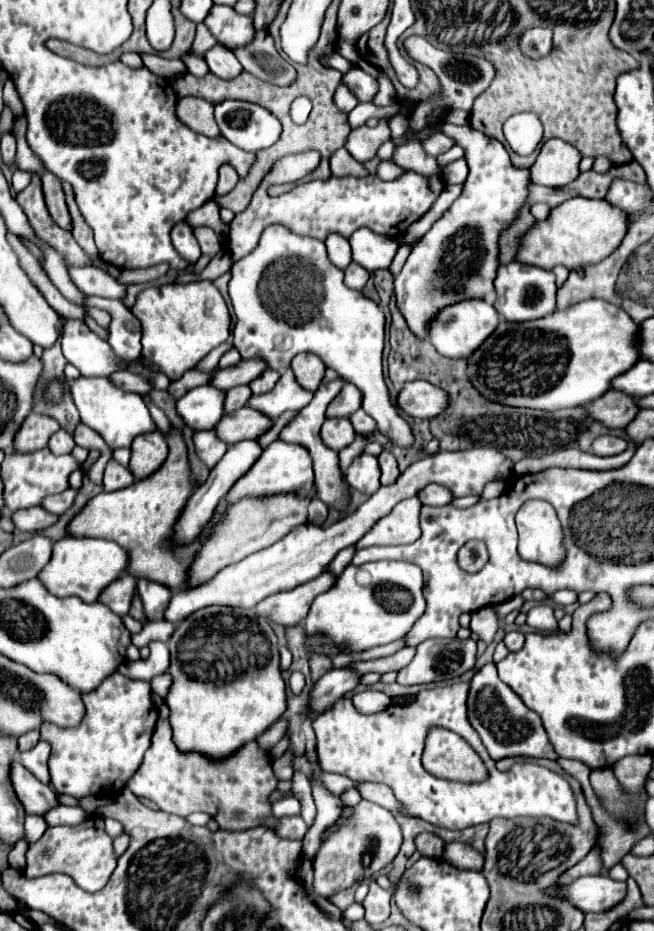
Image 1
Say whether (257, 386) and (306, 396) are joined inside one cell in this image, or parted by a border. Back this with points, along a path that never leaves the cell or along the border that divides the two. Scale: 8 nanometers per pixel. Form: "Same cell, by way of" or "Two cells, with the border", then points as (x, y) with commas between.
Two cells, with the border (253, 395), (260, 395), (265, 394), (266, 392), (271, 392), (276, 387), (276, 384), (278, 383), (278, 380), (281, 376), (281, 372)

